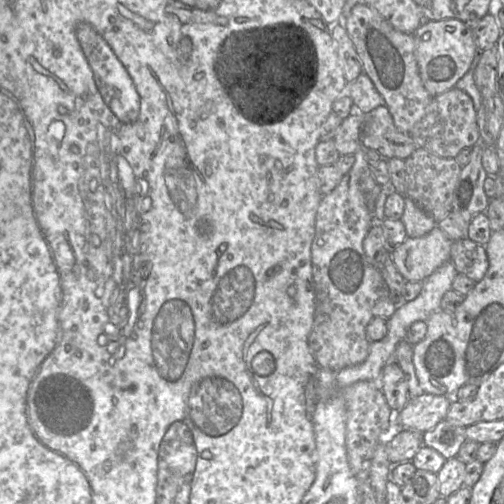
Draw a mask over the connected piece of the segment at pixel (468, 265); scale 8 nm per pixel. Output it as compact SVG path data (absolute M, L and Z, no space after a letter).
M461 238L451 245L451 259L458 273L479 282L488 269L485 246L469 238Z

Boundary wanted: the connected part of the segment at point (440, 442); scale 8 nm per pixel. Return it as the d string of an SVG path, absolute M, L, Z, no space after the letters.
M444 419L433 429L423 433L424 445L438 451L445 459L456 457L462 444L467 440L466 427Z

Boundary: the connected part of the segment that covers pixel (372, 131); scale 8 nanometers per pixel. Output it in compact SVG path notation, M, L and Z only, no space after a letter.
M379 106L364 116L361 145L376 150L383 159L405 160L418 148L410 134L397 129L386 106Z

